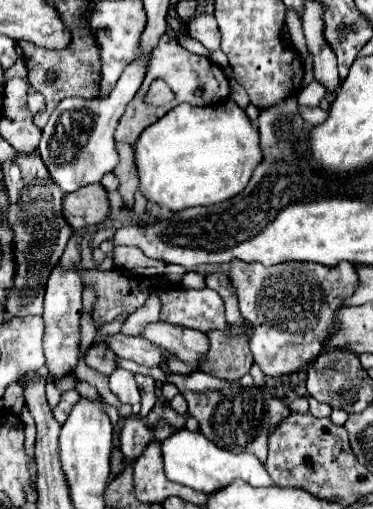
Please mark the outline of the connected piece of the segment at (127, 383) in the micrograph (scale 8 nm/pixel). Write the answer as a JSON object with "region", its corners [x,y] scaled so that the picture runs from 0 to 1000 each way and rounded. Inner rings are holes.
{"region":[[[306,727],[295,735],[295,766],[316,778],[322,790],[332,794],[365,794],[375,790],[375,766],[359,750],[359,735],[343,731],[343,727]]]}

